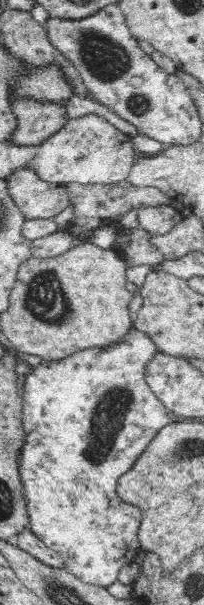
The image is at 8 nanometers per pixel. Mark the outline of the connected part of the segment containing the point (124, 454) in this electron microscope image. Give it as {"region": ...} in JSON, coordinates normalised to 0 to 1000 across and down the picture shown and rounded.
{"region":[[[652,539],[578,565],[480,577],[451,574],[392,579],[314,593],[206,597],[201,602],[162,608],[157,617],[132,618],[118,630],[108,707],[118,707],[118,716],[127,716],[127,726],[118,726],[118,736],[98,739],[98,792],[123,808],[127,838],[147,861],[142,874],[230,904],[245,904],[245,907],[304,921],[324,940],[407,962],[461,969],[510,972],[544,969],[578,954],[578,944],[608,934],[657,929],[657,922],[676,921],[681,912],[696,909],[676,894],[681,873],[701,855],[696,848],[686,848],[686,840],[647,833],[618,835],[588,825],[529,825],[529,821],[564,818],[578,788],[657,772],[667,759],[706,749],[706,742],[735,736],[775,712],[838,698],[804,668],[765,656],[765,651],[735,643],[711,628],[721,600],[740,597],[740,590],[760,588],[775,580],[779,577],[716,552]]]}

